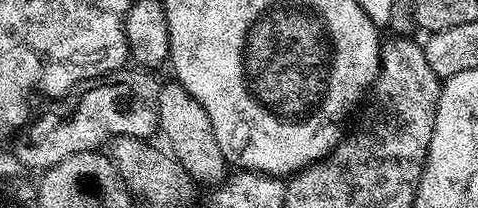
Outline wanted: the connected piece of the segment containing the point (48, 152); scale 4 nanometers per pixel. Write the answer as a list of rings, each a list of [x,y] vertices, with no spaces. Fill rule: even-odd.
[[[121,69],[102,76],[83,90],[75,111],[67,115],[63,123],[46,133],[31,135],[17,147],[17,154],[26,168],[46,169],[73,157],[73,153],[98,150],[121,136],[149,139],[159,128],[159,103],[162,84],[150,72],[143,69]]]

